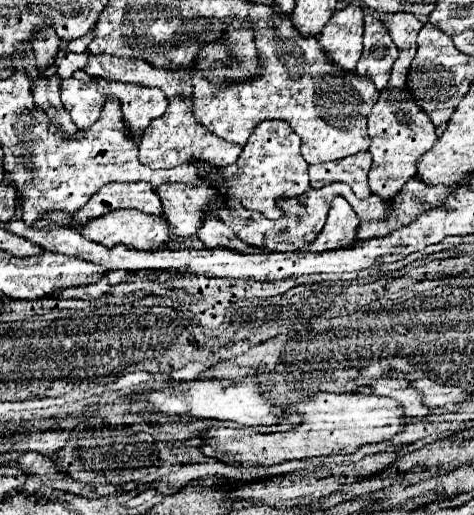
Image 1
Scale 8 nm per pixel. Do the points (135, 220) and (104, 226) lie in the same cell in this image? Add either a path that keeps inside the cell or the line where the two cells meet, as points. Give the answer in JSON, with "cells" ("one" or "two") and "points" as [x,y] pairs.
{"cells":"one","points":[[132,224]]}

